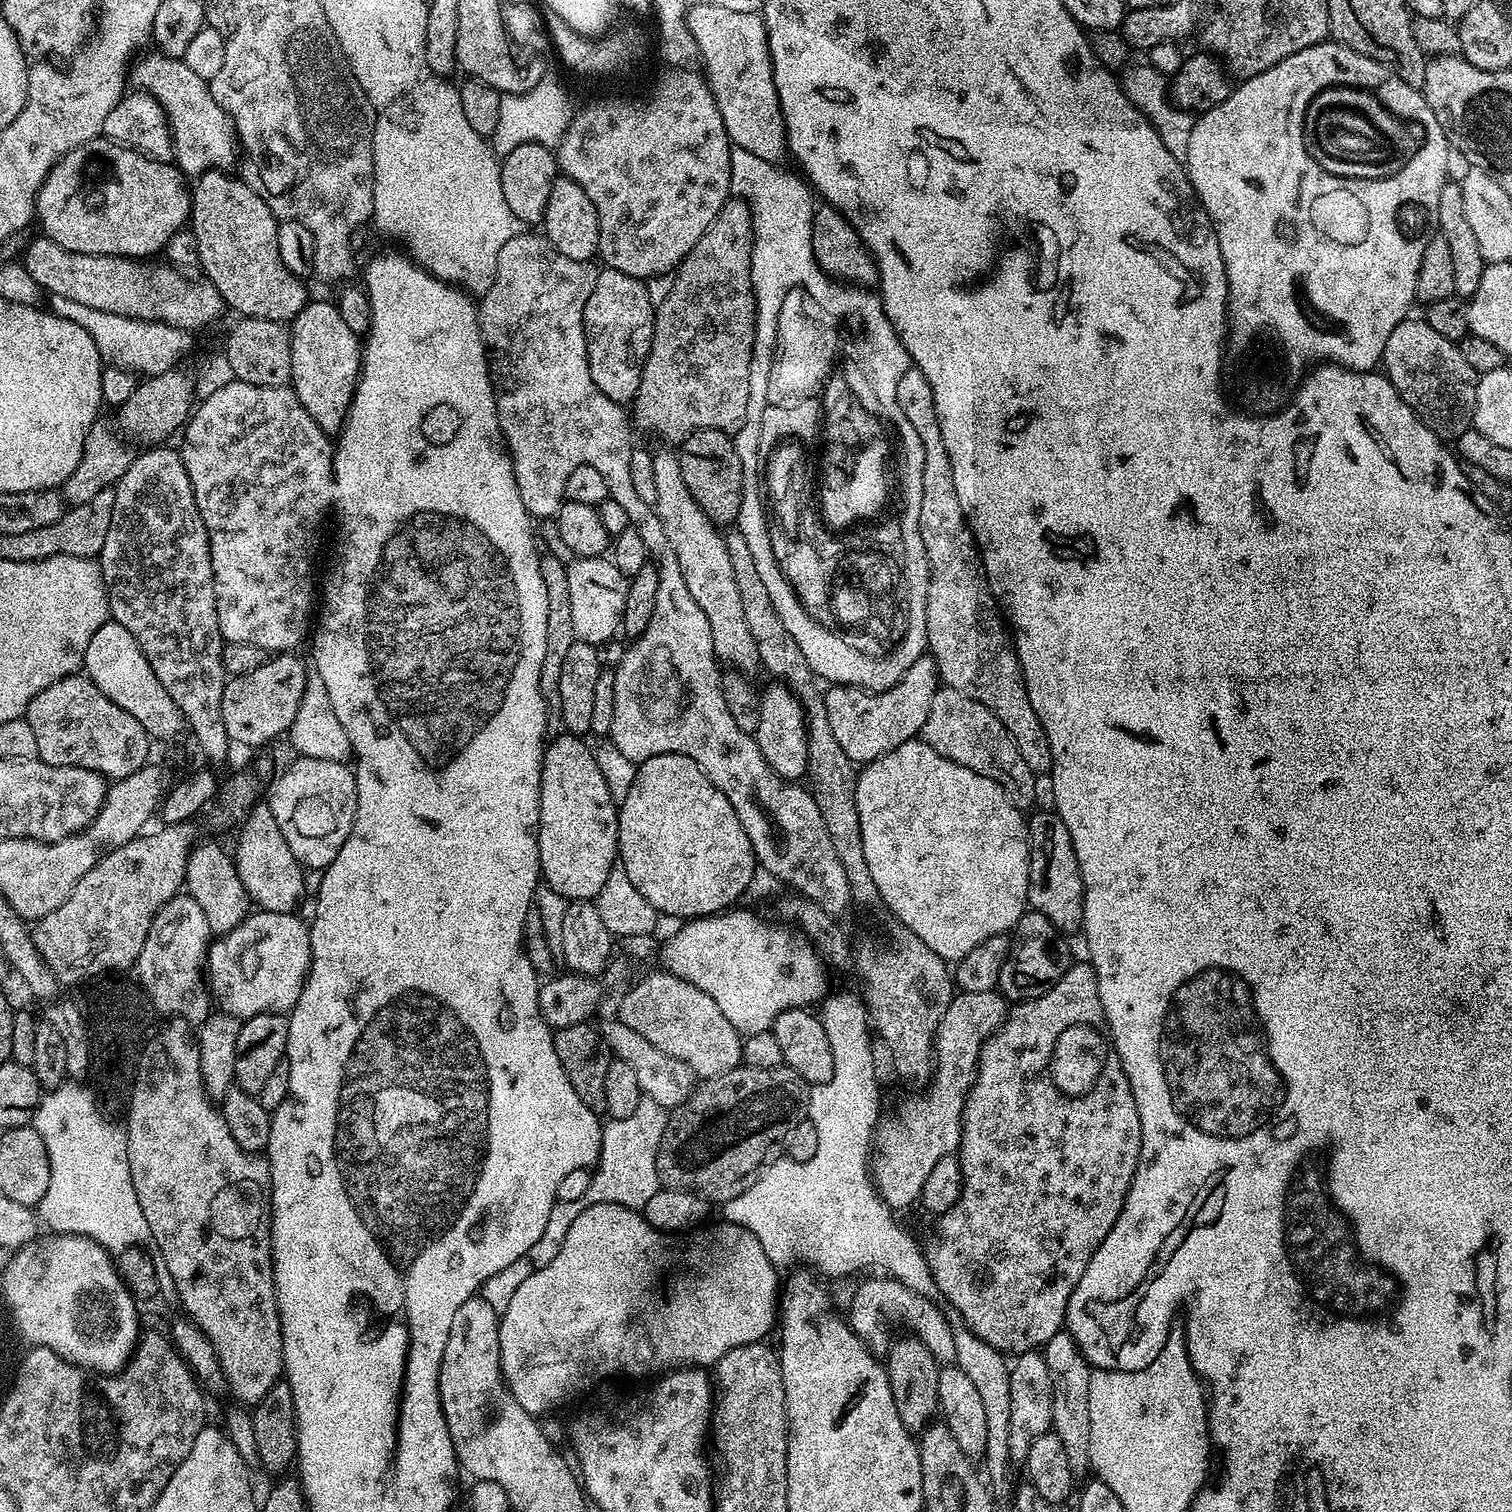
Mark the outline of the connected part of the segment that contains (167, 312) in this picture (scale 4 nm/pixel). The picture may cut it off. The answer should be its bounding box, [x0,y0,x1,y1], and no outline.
[22,238,226,330]

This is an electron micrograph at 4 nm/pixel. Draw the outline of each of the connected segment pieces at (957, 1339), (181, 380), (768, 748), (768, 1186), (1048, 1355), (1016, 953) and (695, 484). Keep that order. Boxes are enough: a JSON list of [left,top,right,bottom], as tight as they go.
[[953,1322,1014,1502],[115,366,197,446],[754,682,808,782],[722,993,941,1301],[1042,1330,1092,1477],[998,910,1066,1002],[678,428,742,526]]

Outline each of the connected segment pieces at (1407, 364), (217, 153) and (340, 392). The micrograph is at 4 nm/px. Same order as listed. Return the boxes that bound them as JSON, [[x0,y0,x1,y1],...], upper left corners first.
[[1382,318,1477,442],[130,50,238,178],[290,299,361,433]]

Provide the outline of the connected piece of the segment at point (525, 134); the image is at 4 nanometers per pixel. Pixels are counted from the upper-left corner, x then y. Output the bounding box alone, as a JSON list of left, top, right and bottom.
[490,75,574,157]

